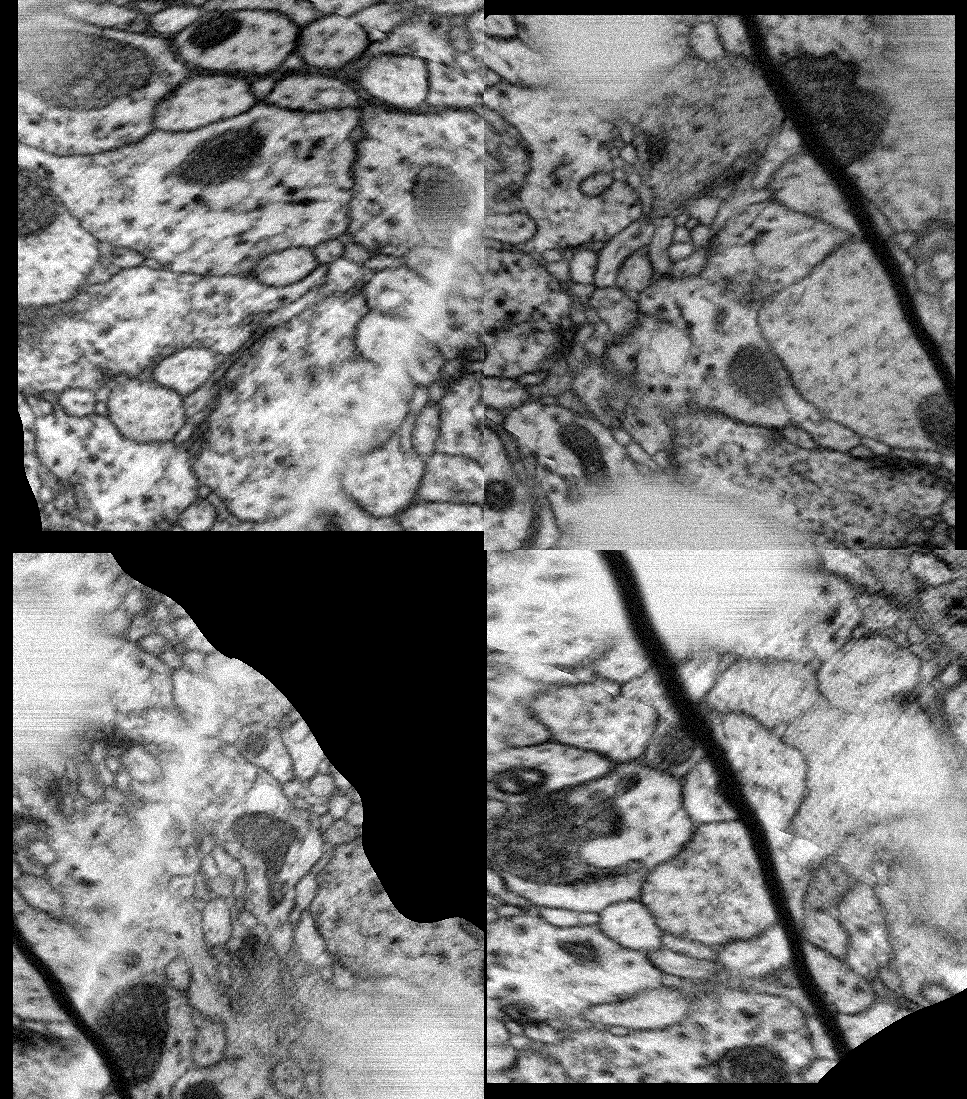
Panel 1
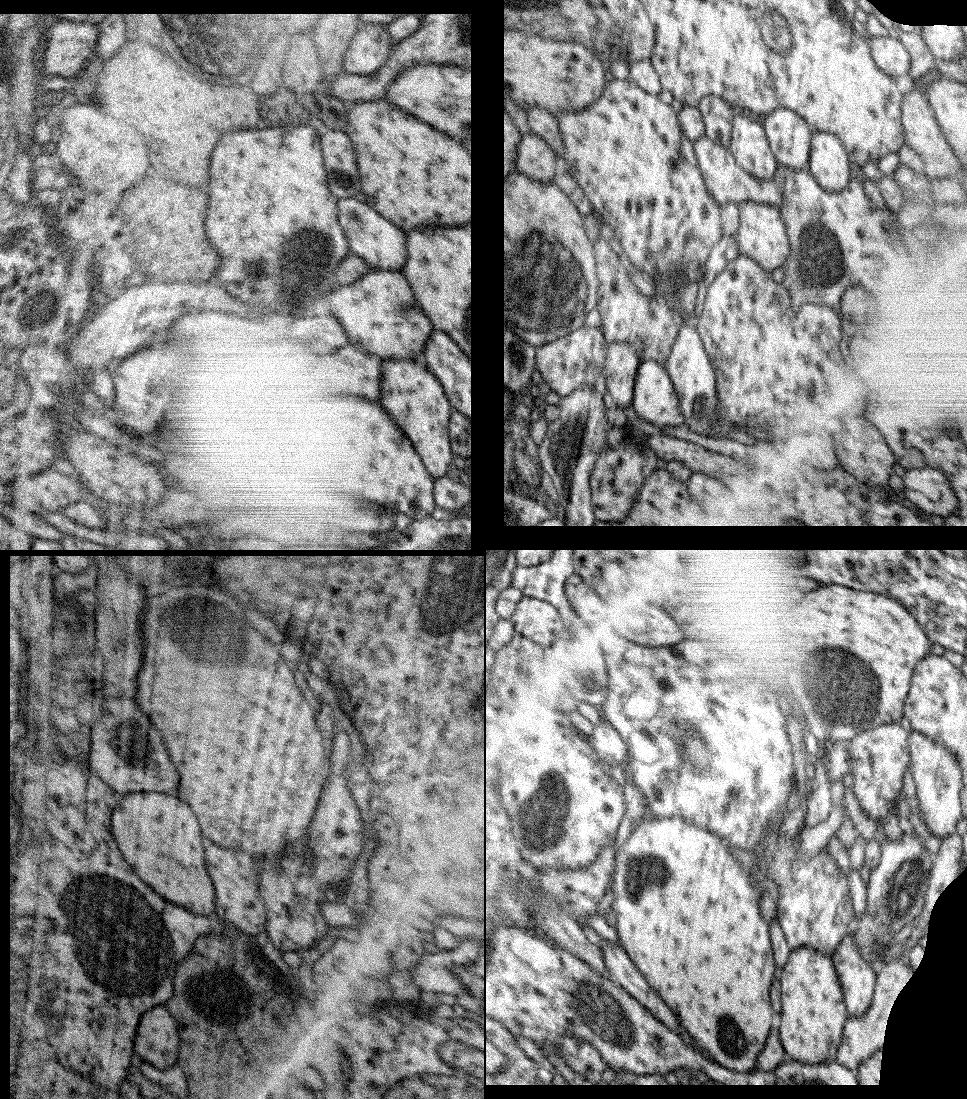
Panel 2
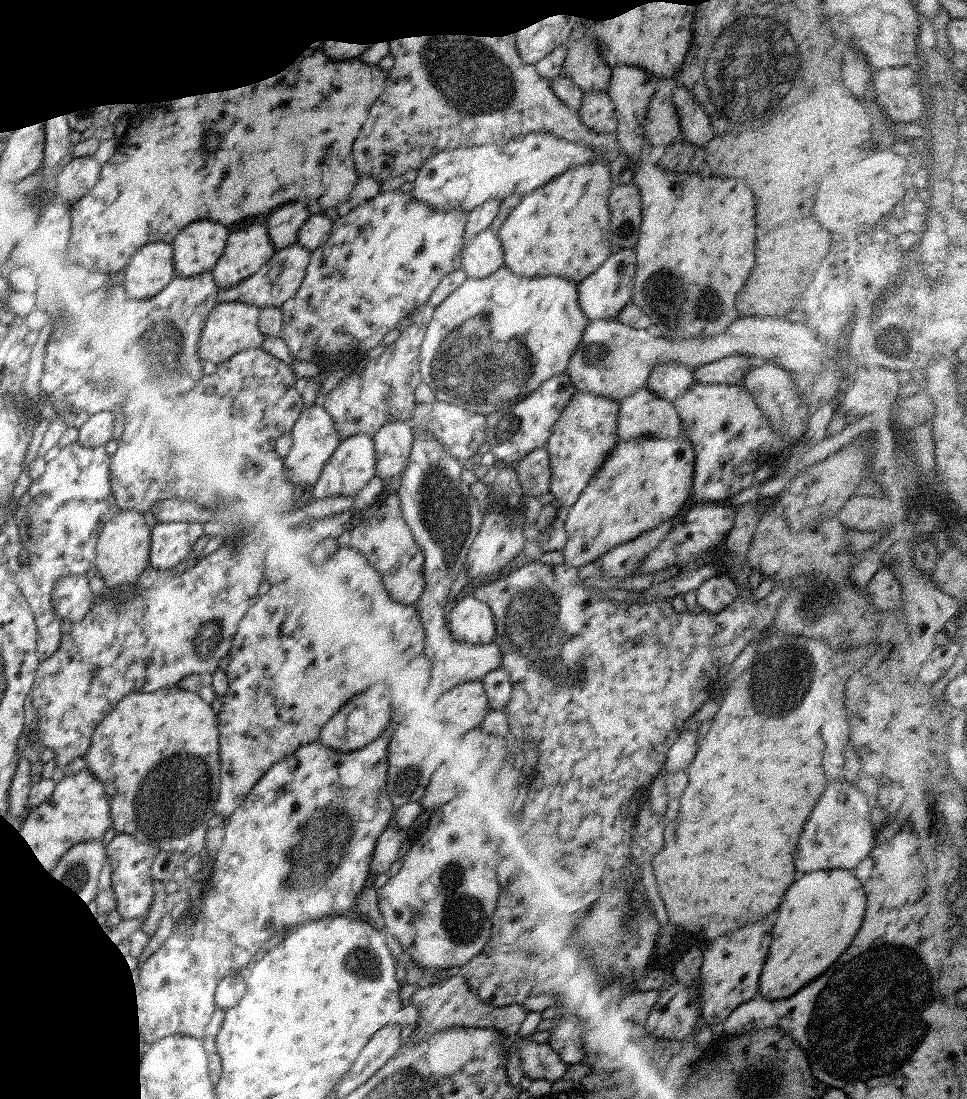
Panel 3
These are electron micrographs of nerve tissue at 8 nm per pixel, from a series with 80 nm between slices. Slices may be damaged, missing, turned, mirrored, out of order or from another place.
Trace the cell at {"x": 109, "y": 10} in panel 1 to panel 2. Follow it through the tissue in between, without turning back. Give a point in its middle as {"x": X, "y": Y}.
{"x": 609, "y": 746}

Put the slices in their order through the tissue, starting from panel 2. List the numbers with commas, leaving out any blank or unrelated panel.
2, 3, 1

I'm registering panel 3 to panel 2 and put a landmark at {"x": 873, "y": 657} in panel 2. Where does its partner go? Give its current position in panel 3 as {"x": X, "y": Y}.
{"x": 141, "y": 768}

